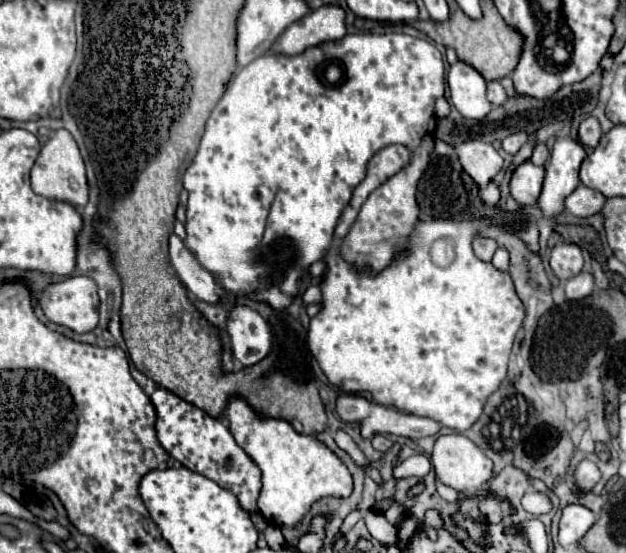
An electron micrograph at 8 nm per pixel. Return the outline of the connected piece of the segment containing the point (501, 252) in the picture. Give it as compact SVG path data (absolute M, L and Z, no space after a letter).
M499 247L497 251L495 251L495 255L493 255L493 261L491 261L497 269L507 269L509 267L509 251L507 249L503 249L503 247Z

